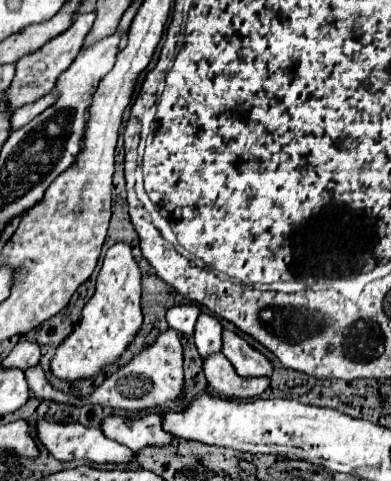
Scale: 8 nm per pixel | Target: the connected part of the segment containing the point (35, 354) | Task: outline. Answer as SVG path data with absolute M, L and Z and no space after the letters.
M22 340L16 344L16 348L4 358L4 368L20 368L26 370L30 366L36 366L40 360L40 346L30 340Z

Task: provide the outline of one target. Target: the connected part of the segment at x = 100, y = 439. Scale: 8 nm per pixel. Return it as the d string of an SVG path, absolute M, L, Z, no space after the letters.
M38 418L36 424L36 436L38 440L46 446L46 450L60 462L68 462L68 460L92 460L96 464L122 464L122 462L130 462L134 458L134 452L110 438L106 438L98 428L86 428L80 422L70 422L70 424L60 424L60 422L52 422L48 418Z

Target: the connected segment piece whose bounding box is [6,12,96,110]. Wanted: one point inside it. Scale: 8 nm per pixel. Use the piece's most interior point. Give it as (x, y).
(36, 74)

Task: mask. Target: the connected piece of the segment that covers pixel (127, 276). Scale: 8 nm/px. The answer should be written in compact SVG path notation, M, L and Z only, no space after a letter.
M124 242L108 248L96 280L96 294L82 310L82 320L74 332L58 346L52 358L52 372L62 380L90 378L102 372L102 366L118 360L142 326L140 308L140 272L138 264Z

